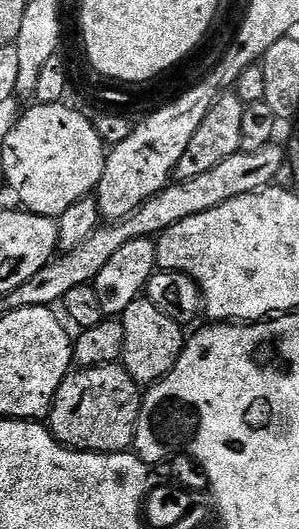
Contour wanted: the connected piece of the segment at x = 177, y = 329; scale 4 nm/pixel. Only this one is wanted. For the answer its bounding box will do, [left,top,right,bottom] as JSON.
[121,296,185,388]

